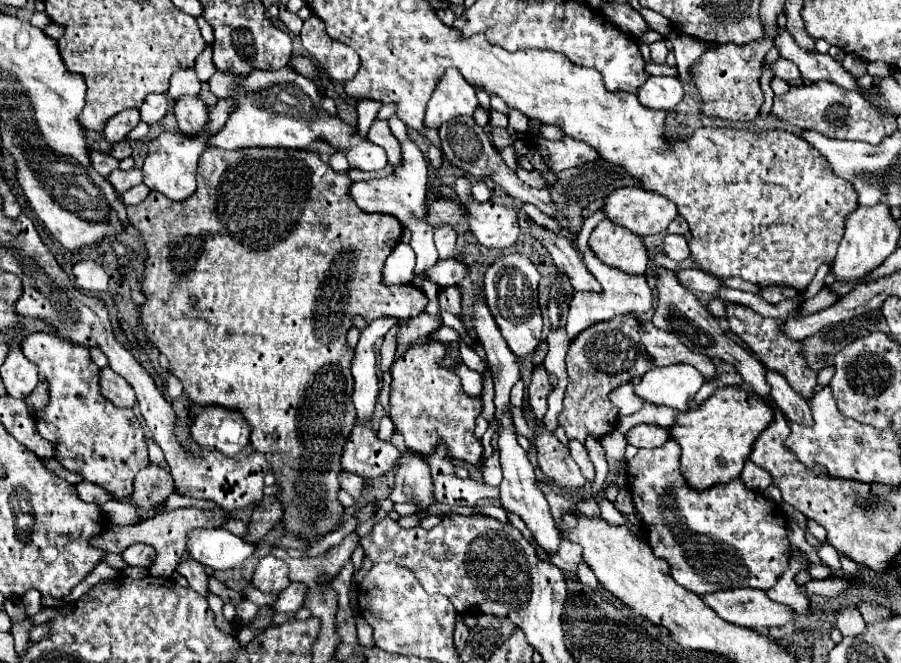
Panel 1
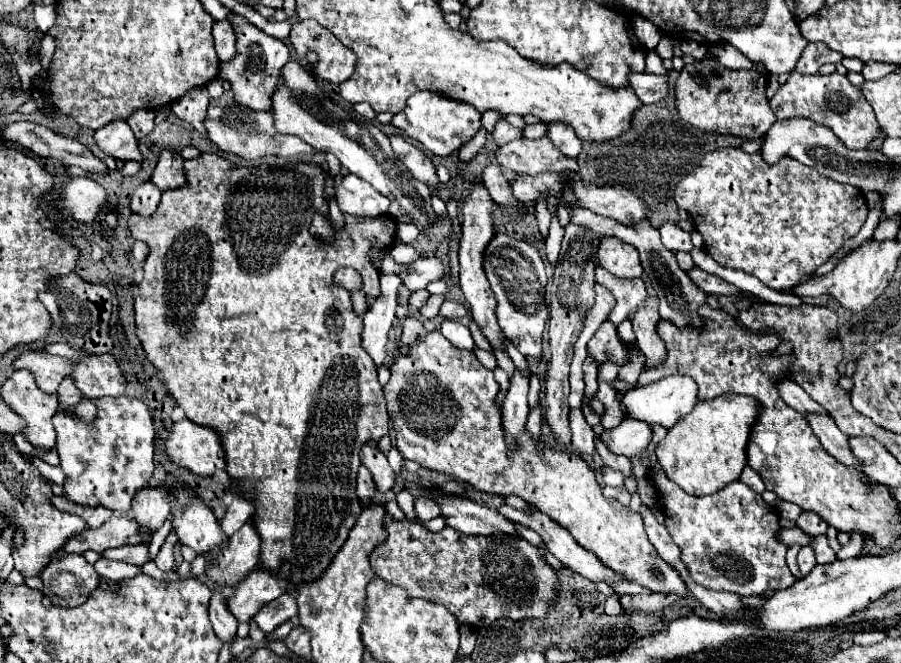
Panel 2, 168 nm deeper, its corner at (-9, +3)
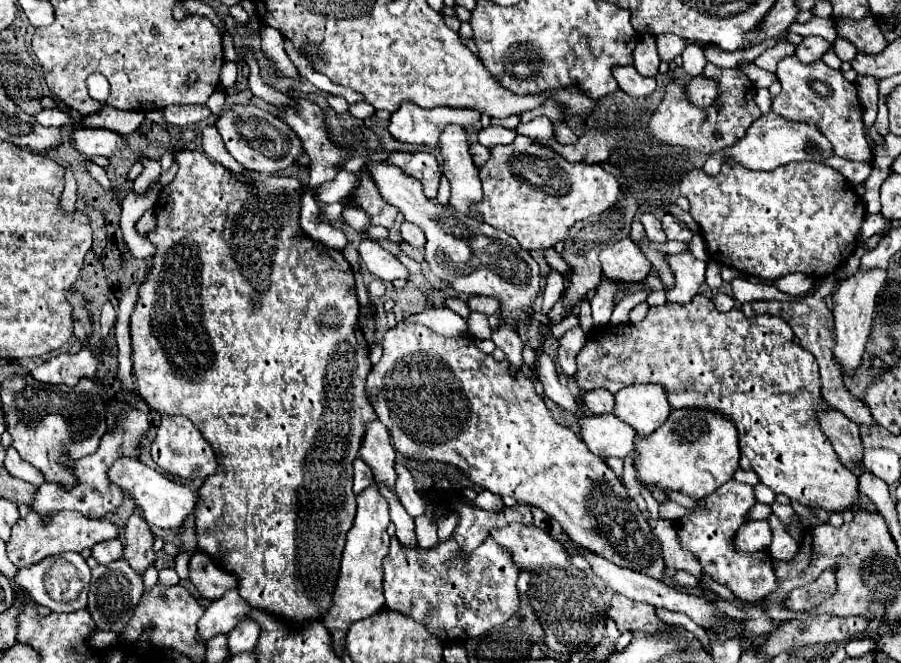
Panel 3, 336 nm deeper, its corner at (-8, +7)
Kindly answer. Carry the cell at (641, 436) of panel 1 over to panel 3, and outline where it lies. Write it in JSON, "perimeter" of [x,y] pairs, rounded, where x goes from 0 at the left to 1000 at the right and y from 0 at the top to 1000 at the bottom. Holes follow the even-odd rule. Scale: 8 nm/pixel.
{"perimeter":[[[679,623],[648,626],[642,632],[644,659],[664,689],[695,689],[704,680],[704,647]]]}

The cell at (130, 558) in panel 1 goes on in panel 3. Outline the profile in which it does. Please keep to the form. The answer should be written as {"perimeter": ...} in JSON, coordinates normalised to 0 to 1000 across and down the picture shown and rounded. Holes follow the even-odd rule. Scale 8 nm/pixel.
{"perimeter":[[[120,813],[113,819],[107,819],[102,825],[102,840],[111,849],[111,852],[120,852],[122,846],[129,846],[138,837],[138,825],[131,813]]]}

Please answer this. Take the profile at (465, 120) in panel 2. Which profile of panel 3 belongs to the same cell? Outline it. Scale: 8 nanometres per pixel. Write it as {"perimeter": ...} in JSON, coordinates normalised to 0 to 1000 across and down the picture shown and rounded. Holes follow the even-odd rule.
{"perimeter":[[[448,155],[442,167],[435,170],[431,198],[444,216],[486,222],[486,207],[497,186],[508,186],[519,195],[531,179],[533,170],[528,170],[528,164],[471,164],[457,155]]]}

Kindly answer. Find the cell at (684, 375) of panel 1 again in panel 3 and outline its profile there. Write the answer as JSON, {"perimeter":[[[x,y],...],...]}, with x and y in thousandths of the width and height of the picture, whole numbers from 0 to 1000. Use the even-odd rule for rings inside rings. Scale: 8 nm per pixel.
{"perimeter":[[[699,581],[688,587],[684,596],[679,623],[706,647],[708,659],[728,650],[744,626],[746,614],[733,581]]]}

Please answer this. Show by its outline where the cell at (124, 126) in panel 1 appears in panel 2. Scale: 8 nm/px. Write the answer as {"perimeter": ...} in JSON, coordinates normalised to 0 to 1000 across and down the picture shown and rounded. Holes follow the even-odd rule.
{"perimeter":[[[139,179],[125,183],[125,186],[108,195],[105,213],[121,237],[137,240],[137,243],[143,243],[143,240],[156,243],[156,228],[152,222],[152,210]]]}

